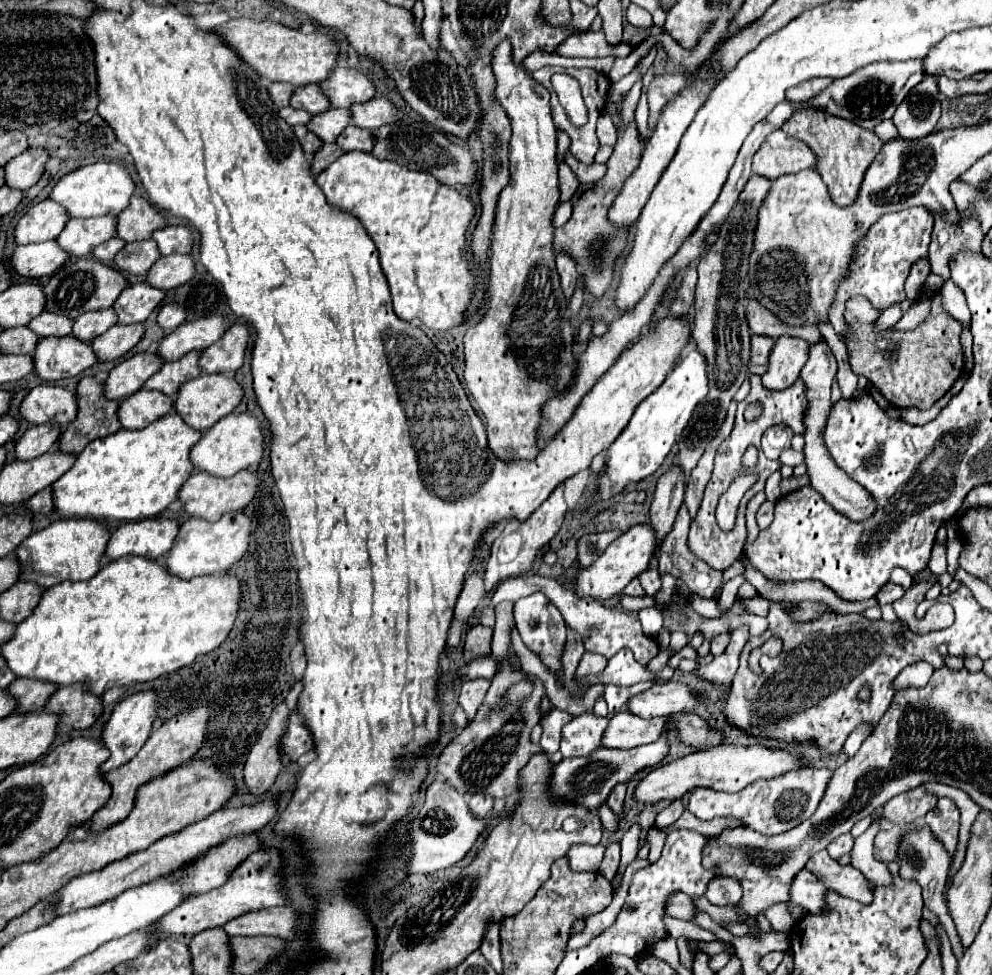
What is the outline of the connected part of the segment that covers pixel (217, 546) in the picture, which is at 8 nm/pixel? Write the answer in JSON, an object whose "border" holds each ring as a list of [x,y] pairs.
{"border":[[[243,511],[225,513],[219,521],[213,521],[213,523],[191,517],[181,525],[175,545],[165,557],[167,569],[181,579],[191,579],[197,575],[227,573],[229,567],[237,563],[249,549],[249,535],[251,535],[251,519]]]}

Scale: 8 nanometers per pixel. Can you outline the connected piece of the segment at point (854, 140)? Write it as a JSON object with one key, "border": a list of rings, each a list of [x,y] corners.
{"border":[[[797,111],[783,125],[783,131],[803,141],[817,155],[815,171],[823,177],[823,181],[829,187],[831,199],[835,199],[835,205],[839,207],[847,207],[855,203],[867,167],[877,157],[879,149],[885,145],[873,131],[867,131],[847,119],[839,119],[821,111]]]}

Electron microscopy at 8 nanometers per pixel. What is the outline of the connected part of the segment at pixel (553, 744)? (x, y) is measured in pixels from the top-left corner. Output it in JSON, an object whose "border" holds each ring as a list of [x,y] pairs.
{"border":[[[559,709],[549,711],[547,715],[541,717],[541,727],[543,727],[543,735],[541,735],[541,747],[545,749],[545,753],[553,755],[555,751],[559,751],[559,743],[561,743],[561,727],[565,723],[571,721],[571,715]]]}

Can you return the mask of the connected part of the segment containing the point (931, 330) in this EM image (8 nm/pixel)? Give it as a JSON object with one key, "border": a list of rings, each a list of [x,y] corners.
{"border":[[[857,295],[845,303],[845,321],[849,325],[845,345],[851,371],[857,377],[869,379],[869,383],[897,409],[933,407],[933,403],[937,403],[963,373],[963,349],[959,343],[961,324],[941,307],[939,295],[931,301],[927,319],[911,331],[885,329],[877,333],[877,319],[879,311],[873,309],[865,297]]]}

